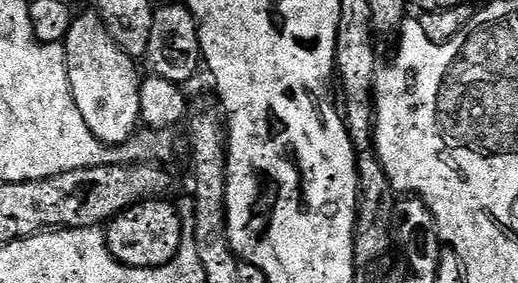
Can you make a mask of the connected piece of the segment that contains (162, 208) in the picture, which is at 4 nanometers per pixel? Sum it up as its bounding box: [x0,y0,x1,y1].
[106,197,183,267]

